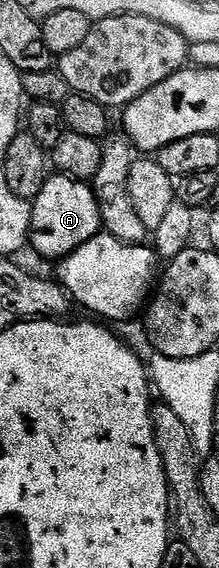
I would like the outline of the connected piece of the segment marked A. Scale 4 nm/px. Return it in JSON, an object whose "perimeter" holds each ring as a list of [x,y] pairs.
{"perimeter":[[[53,173],[46,180],[46,188],[32,202],[32,233],[30,235],[31,249],[36,249],[44,258],[63,260],[68,254],[74,253],[84,246],[96,234],[101,233],[100,204],[96,199],[96,191],[87,181],[72,178],[69,174]]]}

